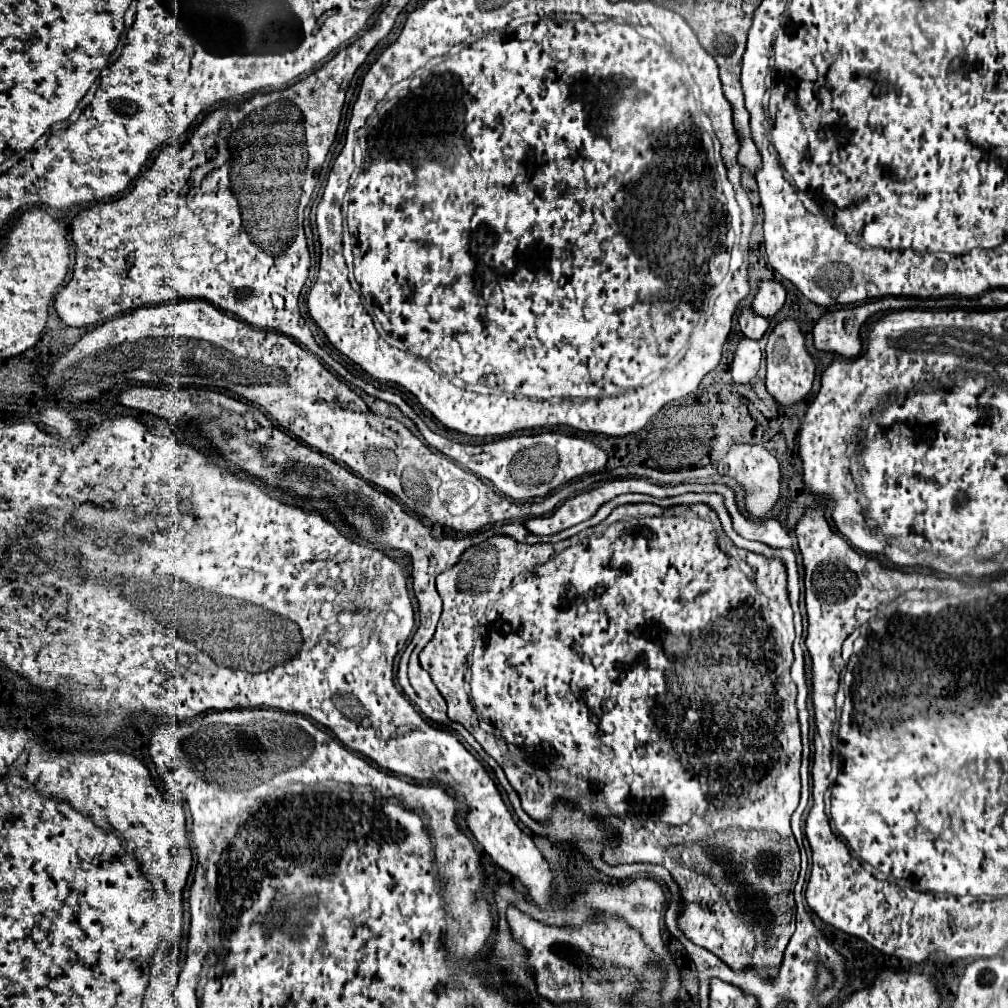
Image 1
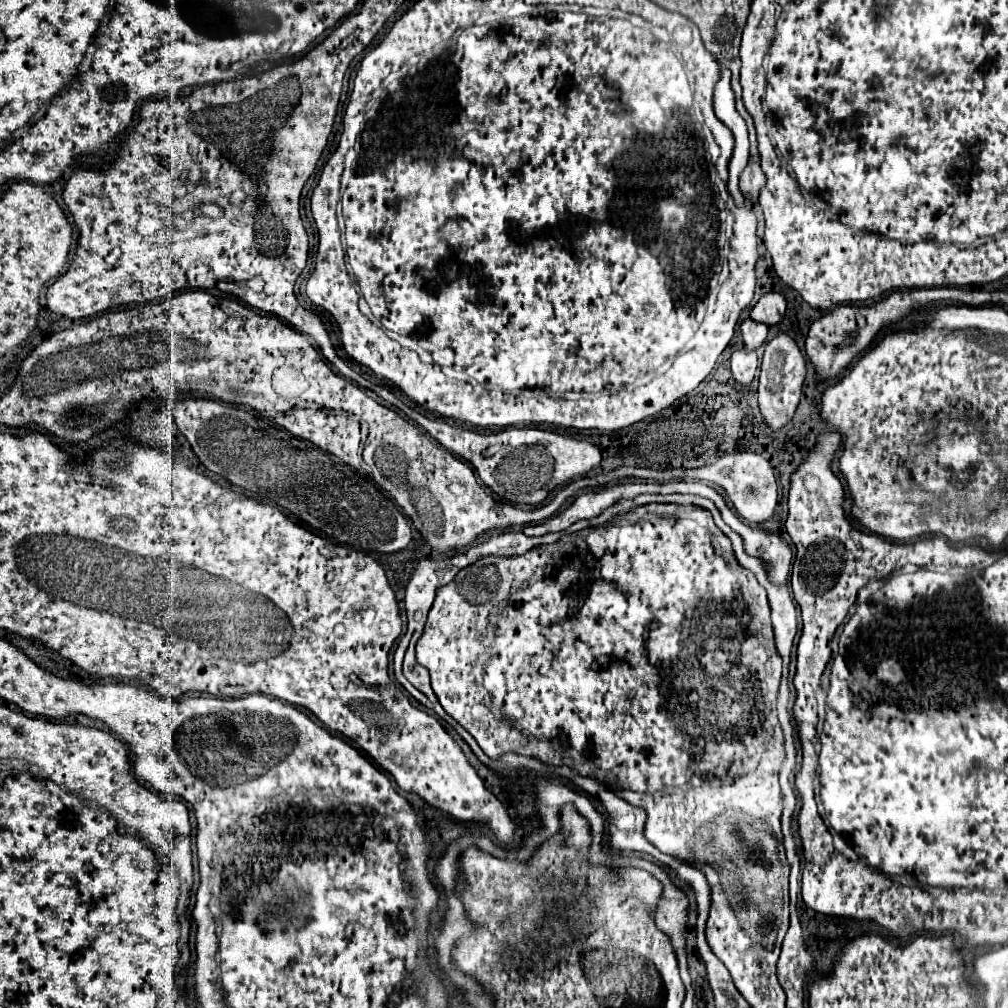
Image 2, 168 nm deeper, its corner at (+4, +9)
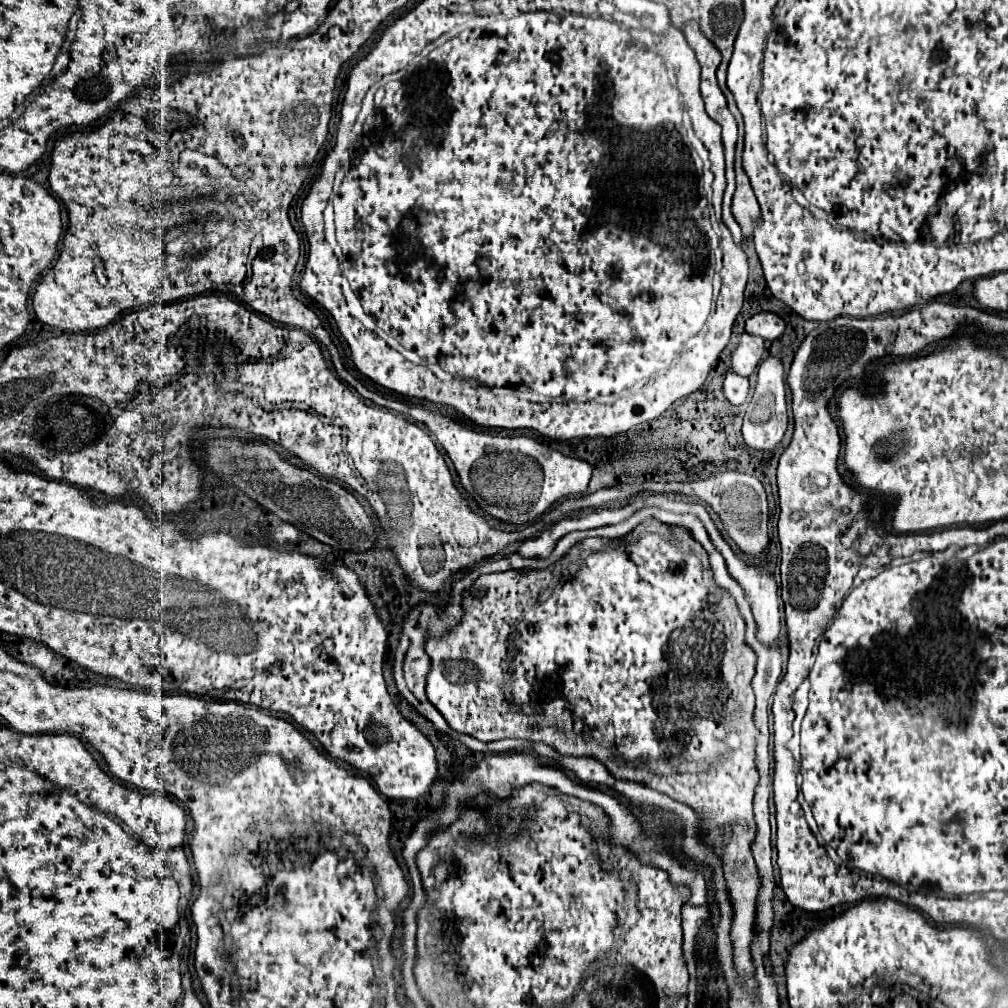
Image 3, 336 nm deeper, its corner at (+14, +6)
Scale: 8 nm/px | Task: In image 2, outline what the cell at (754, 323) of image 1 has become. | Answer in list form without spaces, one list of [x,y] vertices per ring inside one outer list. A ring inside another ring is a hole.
[[[747,319],[741,323],[741,337],[747,351],[757,351],[767,341],[767,333],[769,333],[769,327],[759,325],[757,321]]]

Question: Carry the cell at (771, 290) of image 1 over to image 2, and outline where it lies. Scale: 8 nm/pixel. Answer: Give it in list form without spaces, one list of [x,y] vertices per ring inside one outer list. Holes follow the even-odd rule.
[[[765,293],[759,303],[751,309],[751,319],[765,323],[765,325],[777,325],[783,321],[785,315],[785,299],[779,293]]]

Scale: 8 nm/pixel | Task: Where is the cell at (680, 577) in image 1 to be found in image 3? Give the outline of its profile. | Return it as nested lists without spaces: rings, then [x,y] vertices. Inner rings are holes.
[[[643,520],[625,540],[609,540],[604,538],[585,538],[583,542],[575,544],[561,562],[553,564],[547,570],[507,570],[507,572],[493,572],[479,576],[467,590],[463,590],[463,616],[459,624],[455,624],[449,634],[437,638],[433,634],[425,640],[425,652],[431,660],[431,670],[427,676],[427,698],[429,702],[441,712],[447,724],[459,732],[473,736],[481,742],[495,742],[503,738],[523,738],[531,742],[545,742],[559,754],[569,756],[595,756],[601,760],[615,778],[623,780],[637,780],[647,784],[649,788],[671,796],[673,800],[687,804],[693,808],[695,814],[701,818],[701,840],[713,842],[717,854],[717,838],[715,838],[715,824],[717,836],[723,840],[721,858],[725,862],[725,882],[731,896],[733,906],[733,922],[729,938],[733,942],[733,966],[737,972],[737,982],[747,994],[755,994],[759,984],[755,978],[755,964],[751,958],[751,944],[757,936],[755,918],[757,918],[757,894],[761,886],[761,876],[757,872],[755,858],[751,854],[751,844],[755,840],[755,820],[753,820],[753,798],[755,788],[759,784],[759,772],[755,764],[755,746],[759,728],[753,720],[755,710],[755,696],[751,688],[751,680],[755,676],[755,652],[745,644],[745,620],[739,616],[739,608],[729,596],[729,592],[721,592],[717,584],[713,584],[713,570],[709,568],[709,554],[693,540],[691,532],[681,526],[667,526],[659,520]]]

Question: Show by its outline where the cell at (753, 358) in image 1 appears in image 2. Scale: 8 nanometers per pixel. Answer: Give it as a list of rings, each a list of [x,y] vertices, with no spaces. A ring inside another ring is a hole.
[[[745,349],[733,351],[731,355],[731,373],[735,381],[743,387],[749,387],[757,371],[757,353],[747,353]]]

